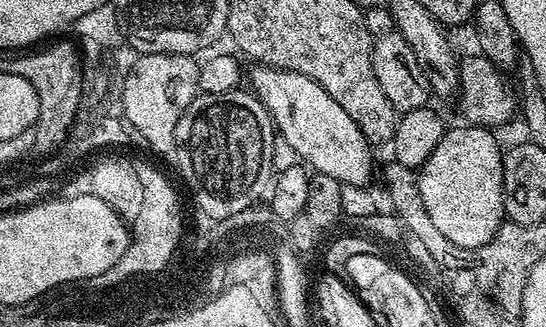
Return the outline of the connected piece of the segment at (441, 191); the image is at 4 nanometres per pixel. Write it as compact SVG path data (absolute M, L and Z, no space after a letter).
M449 127L442 142L434 146L434 154L419 169L420 193L430 219L454 246L477 248L505 223L504 152L490 128Z

